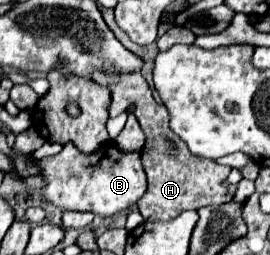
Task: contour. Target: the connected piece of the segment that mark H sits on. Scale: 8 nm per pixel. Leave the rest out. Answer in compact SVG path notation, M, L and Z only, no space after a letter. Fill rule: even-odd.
M96 73L94 81L106 87L112 95L110 117L117 116L130 104L136 103L136 117L146 137L142 148L142 165L148 175L148 191L138 203L140 213L146 221L172 221L176 215L180 215L186 209L200 209L204 205L222 205L232 199L234 193L222 185L230 173L230 167L218 165L212 159L192 155L182 139L172 139L168 109L164 107L164 103L154 101L152 89L148 87L148 81L140 73L134 75ZM168 141L174 143L174 151L168 151Z

